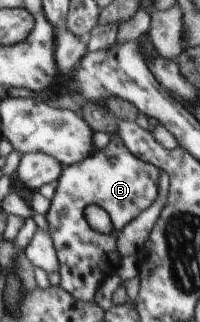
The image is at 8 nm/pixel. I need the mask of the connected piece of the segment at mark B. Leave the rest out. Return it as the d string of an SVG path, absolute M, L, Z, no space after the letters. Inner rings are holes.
M117 134L110 135L111 141L105 148L62 170L46 214L60 264L60 285L80 301L93 301L103 281L116 272L121 259L116 247L118 234L147 210L159 194L160 169L137 158ZM89 204L96 204L109 213L114 228L109 236L93 230L87 224L84 208Z

